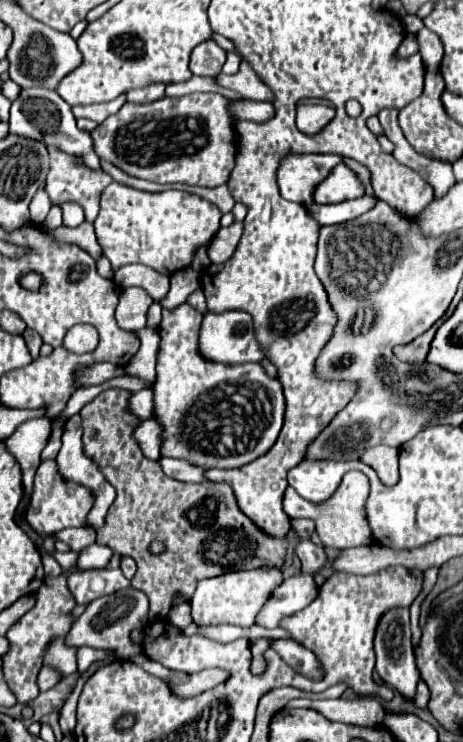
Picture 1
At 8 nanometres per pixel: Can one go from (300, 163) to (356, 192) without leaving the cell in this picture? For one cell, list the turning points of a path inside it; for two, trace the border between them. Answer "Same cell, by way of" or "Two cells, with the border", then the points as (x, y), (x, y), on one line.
Two cells, with the border (313, 203), (312, 194), (318, 182), (321, 182), (321, 179), (324, 179), (327, 173), (330, 173), (331, 167), (343, 163)

